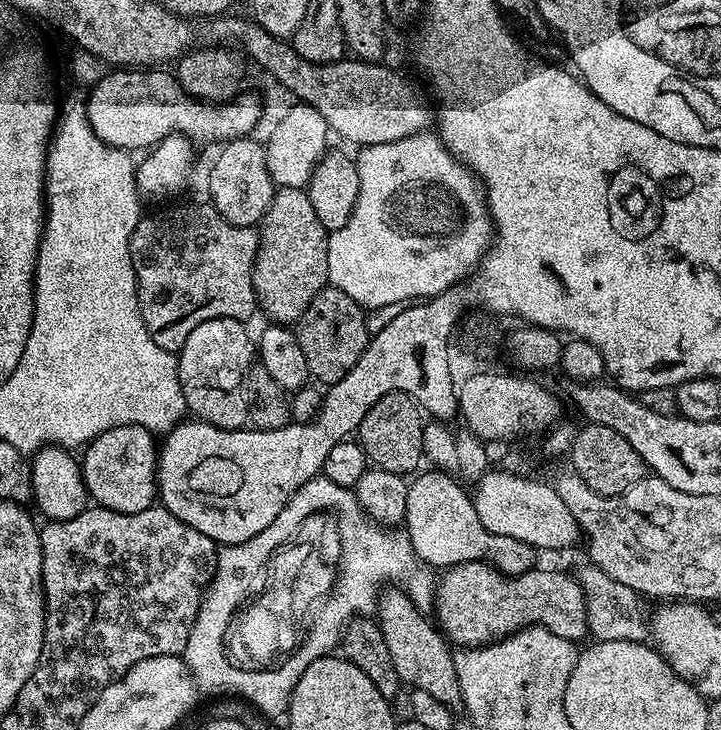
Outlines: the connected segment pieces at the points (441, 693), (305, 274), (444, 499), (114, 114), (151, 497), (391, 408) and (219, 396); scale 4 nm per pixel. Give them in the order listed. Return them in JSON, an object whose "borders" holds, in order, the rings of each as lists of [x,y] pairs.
{"borders":[[[[396,586],[386,589],[385,592],[381,591],[374,616],[382,630],[382,638],[386,638],[390,662],[394,662],[394,670],[398,670],[401,685],[408,687],[409,684],[409,689],[438,698],[442,706],[459,709],[463,705],[464,695],[456,677],[456,657],[453,649],[444,633],[431,619],[428,621],[424,617],[427,615],[408,597],[403,587]]],[[[277,188],[274,195],[272,195],[272,201],[270,206],[266,210],[266,214],[261,218],[258,231],[260,234],[260,245],[258,246],[258,254],[256,255],[256,261],[254,262],[254,270],[252,271],[252,281],[254,282],[254,290],[256,291],[256,303],[259,311],[265,312],[269,317],[269,321],[283,324],[285,326],[295,325],[302,318],[302,314],[306,310],[306,306],[314,298],[314,294],[318,294],[328,284],[328,229],[322,226],[322,222],[318,218],[318,213],[314,211],[314,205],[310,203],[307,191],[304,188]]],[[[436,468],[430,472],[421,471],[415,475],[409,483],[406,498],[406,514],[404,515],[404,530],[409,547],[413,548],[413,555],[425,565],[439,570],[446,570],[454,565],[466,563],[466,561],[482,560],[492,567],[499,569],[501,573],[508,576],[520,576],[537,567],[538,550],[529,543],[521,542],[516,538],[507,538],[506,535],[494,534],[487,531],[482,520],[478,516],[475,499],[444,470]]],[[[108,70],[108,73],[88,93],[88,117],[104,142],[115,148],[137,150],[151,149],[167,136],[180,133],[189,140],[200,144],[223,146],[229,140],[238,140],[249,135],[248,132],[260,120],[260,100],[252,92],[241,91],[235,98],[223,102],[197,100],[189,96],[175,75],[168,70]]],[[[118,426],[89,440],[83,449],[82,475],[89,497],[99,507],[113,508],[122,514],[138,514],[153,507],[158,496],[156,461],[158,444],[153,433],[142,426]]],[[[391,392],[367,411],[356,436],[373,467],[408,476],[424,460],[424,425],[424,416],[416,401],[404,392]]],[[[236,316],[207,319],[190,332],[176,354],[179,385],[187,411],[199,420],[219,429],[238,429],[248,421],[248,407],[241,388],[244,376],[255,363],[256,344]]]]}

